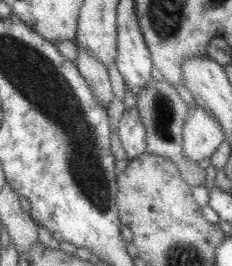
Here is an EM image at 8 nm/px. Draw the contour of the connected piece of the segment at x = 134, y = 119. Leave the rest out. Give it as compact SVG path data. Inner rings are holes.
M138 107L124 109L117 127L118 139L128 160L137 158L146 149L146 132L138 109Z

